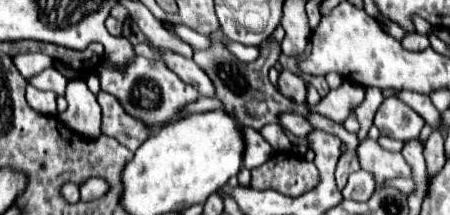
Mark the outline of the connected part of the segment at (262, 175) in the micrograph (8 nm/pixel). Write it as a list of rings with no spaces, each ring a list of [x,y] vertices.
[[[276,153],[264,165],[252,169],[252,189],[274,189],[288,197],[300,197],[320,181],[318,171],[300,171],[298,159],[290,153]]]

